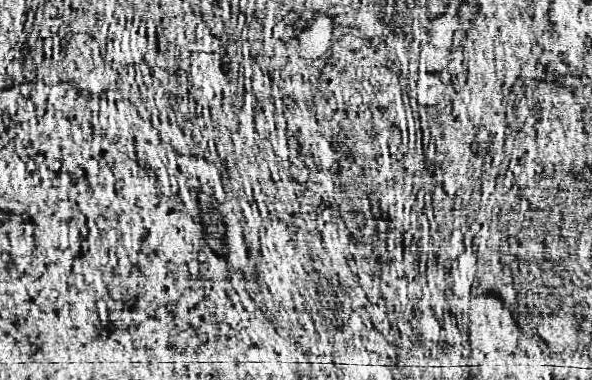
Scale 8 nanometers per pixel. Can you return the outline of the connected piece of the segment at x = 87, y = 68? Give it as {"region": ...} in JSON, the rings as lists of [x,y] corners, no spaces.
{"region":[[[86,33],[72,35],[66,43],[62,65],[68,81],[90,95],[104,93],[116,81],[116,73],[106,61],[106,55],[100,51],[96,39]]]}

